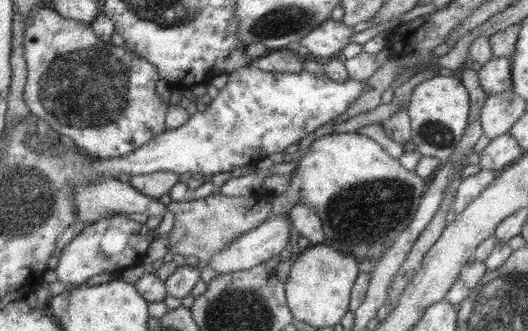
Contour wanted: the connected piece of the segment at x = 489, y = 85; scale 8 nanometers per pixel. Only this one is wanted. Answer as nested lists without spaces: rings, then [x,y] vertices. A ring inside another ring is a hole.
[[[509,57],[492,58],[478,73],[479,83],[488,94],[512,90],[512,59]]]

